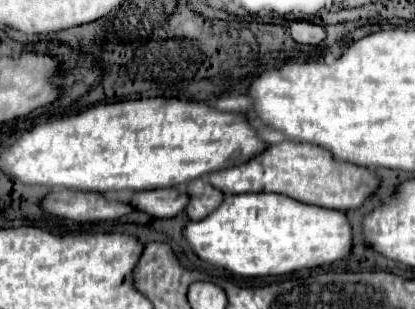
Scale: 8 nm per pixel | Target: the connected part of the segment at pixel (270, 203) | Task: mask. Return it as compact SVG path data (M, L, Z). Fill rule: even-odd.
M237 194L225 196L223 204L205 220L189 222L185 238L199 258L241 276L281 276L303 268L317 268L347 258L353 248L353 228L347 214L311 204L301 204L283 194Z

